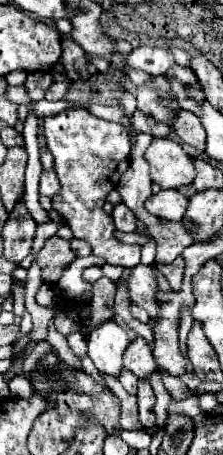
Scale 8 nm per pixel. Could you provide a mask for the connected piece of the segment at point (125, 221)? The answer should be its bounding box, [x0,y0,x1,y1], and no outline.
[113,203,137,233]

